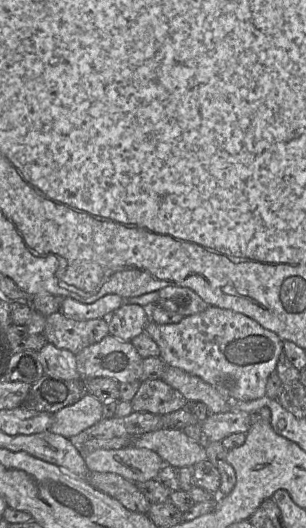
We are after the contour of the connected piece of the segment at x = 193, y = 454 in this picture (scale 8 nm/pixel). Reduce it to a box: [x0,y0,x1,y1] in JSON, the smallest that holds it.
[131,428,206,468]

